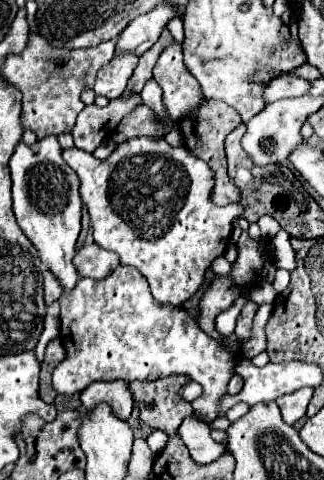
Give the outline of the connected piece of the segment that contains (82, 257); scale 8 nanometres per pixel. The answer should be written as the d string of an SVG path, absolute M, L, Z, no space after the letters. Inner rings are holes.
M97 244L83 246L73 260L81 276L89 276L95 280L107 278L119 266L119 256L115 256L115 252L99 248Z

